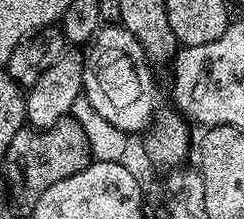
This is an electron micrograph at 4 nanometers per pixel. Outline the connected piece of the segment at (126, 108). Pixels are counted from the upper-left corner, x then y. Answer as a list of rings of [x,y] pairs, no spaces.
[[[118,23],[103,24],[93,37],[93,47],[82,70],[84,96],[112,127],[127,135],[141,134],[150,128],[159,108],[151,62],[137,39]]]

